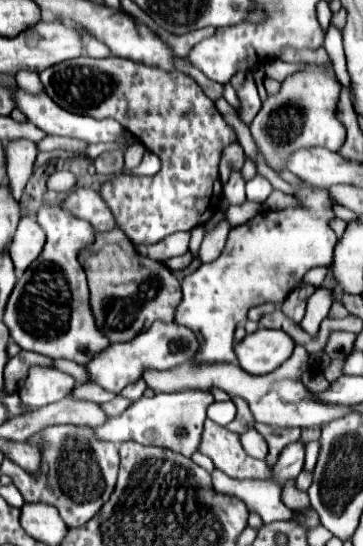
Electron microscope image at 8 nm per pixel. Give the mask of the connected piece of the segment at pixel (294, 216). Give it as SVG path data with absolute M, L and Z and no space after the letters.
M305 188L299 190L297 196L303 202L303 208L285 208L285 210L267 210L251 218L249 222L231 228L227 236L227 244L223 254L209 262L201 264L195 272L187 274L181 282L183 286L183 300L179 302L175 310L175 322L179 326L189 328L195 338L199 340L199 350L193 356L193 362L197 364L235 364L235 354L233 354L233 332L235 326L247 318L249 306L263 304L263 302L283 302L285 296L301 282L301 278L317 266L331 266L333 260L333 246L337 244L337 236L331 230L329 222L333 218L333 212L329 206L333 200L329 198L327 190L321 188Z

